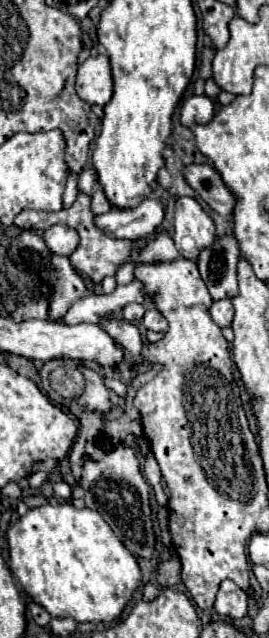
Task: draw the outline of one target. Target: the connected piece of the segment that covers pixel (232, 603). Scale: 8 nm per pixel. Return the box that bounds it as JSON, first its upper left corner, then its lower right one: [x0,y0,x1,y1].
[214,580,250,618]

